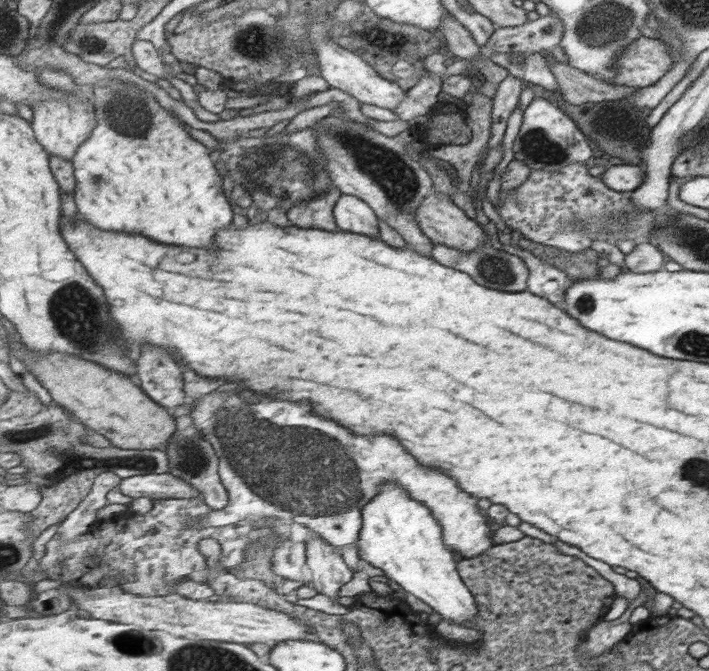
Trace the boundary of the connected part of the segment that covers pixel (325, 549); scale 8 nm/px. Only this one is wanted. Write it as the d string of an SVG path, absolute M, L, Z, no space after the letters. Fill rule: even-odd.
M321 537L306 542L306 562L312 570L313 586L320 594L338 600L338 591L354 579L354 572L344 563L338 548Z

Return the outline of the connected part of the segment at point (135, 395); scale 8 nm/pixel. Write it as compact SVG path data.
M15 325L14 327L15 329L8 336L5 327L2 327L7 347L11 350L11 354L22 361L39 379L56 403L68 408L68 411L94 432L103 434L117 450L167 449L170 439L177 433L178 420L171 410L156 402L139 381L134 380L130 375L108 370L106 366L96 364L92 360L78 358L76 354L52 352L39 355L32 352L22 342L21 332Z

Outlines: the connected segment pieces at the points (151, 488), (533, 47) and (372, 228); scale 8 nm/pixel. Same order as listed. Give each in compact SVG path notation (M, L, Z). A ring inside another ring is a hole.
M170 472L164 474L145 474L131 476L121 481L119 489L132 498L196 498L203 494L191 485Z
M550 11L548 15L520 26L496 28L486 44L479 46L479 54L490 60L495 52L531 55L544 50L552 51L560 44L564 31L563 20Z
M342 194L337 200L333 214L340 230L379 238L379 218L360 198Z

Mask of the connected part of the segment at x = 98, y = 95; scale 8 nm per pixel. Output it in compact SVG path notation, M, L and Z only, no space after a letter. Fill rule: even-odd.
M99 80L93 87L93 102L96 104L98 113L98 126L92 133L92 136L80 146L77 155L73 158L75 164L78 186L76 190L76 203L78 204L78 212L86 217L91 223L98 228L104 230L120 230L120 232L144 232L150 234L150 238L158 240L158 242L166 242L166 244L182 244L182 246L198 246L198 248L210 248L214 244L214 238L218 234L218 230L230 226L234 222L234 206L232 200L228 200L226 192L224 192L224 176L220 174L218 166L216 166L216 158L213 152L208 149L206 144L202 144L200 140L196 140L190 132L188 125L176 118L171 111L166 110L158 98L154 94L148 92L144 88L126 84L120 80Z

